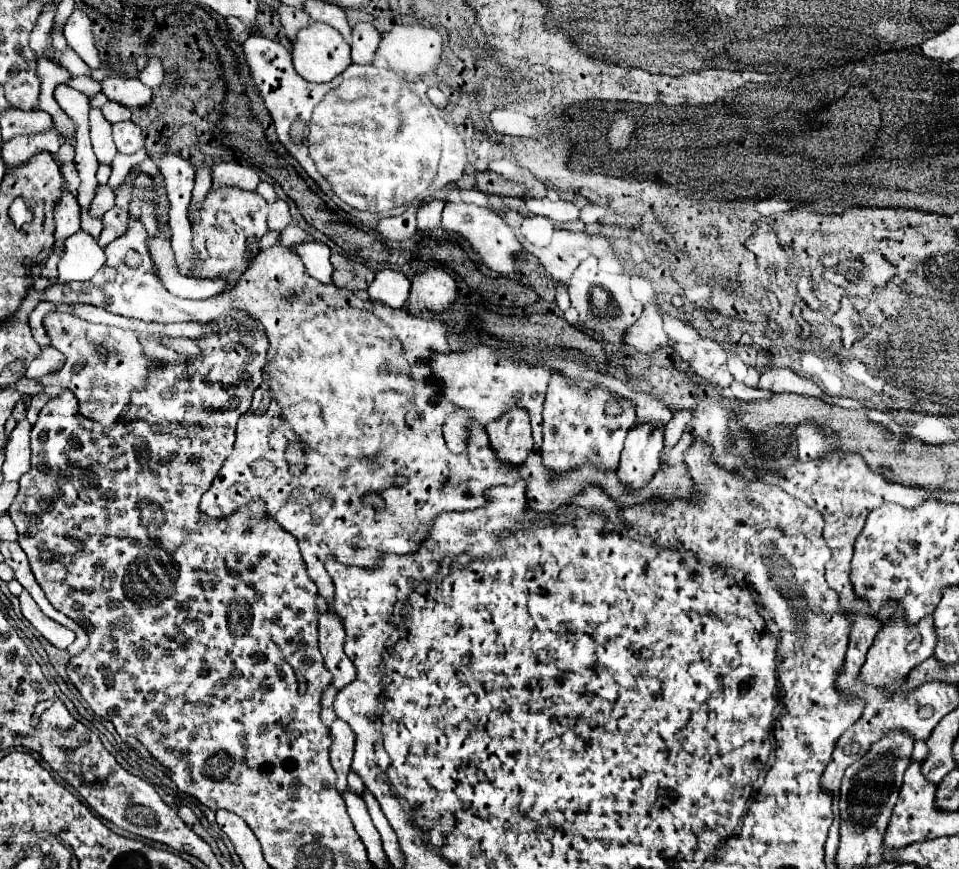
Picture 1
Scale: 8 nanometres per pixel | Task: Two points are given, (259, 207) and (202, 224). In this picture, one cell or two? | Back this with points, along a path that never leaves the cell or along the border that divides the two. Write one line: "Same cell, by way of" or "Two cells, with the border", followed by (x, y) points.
Same cell, by way of (210, 209)

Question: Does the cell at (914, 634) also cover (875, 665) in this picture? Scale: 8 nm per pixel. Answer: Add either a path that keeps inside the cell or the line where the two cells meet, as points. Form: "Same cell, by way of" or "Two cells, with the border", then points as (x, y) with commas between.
Same cell, by way of (896, 632), (873, 661)

